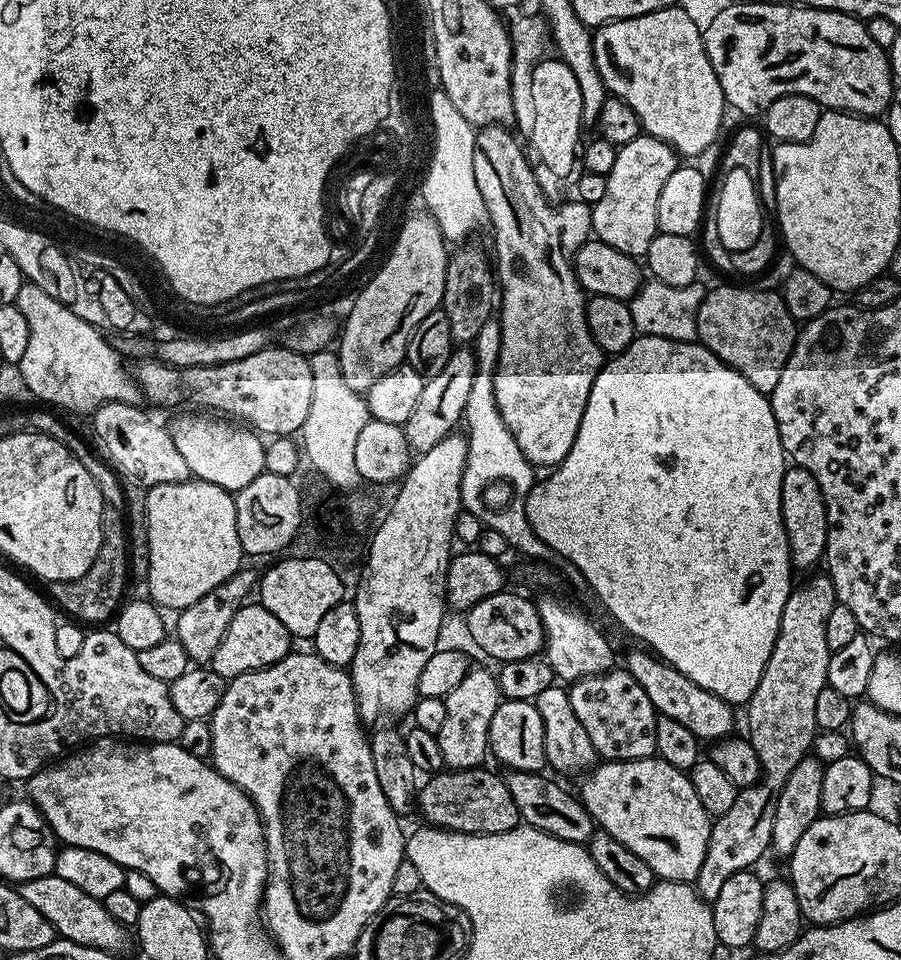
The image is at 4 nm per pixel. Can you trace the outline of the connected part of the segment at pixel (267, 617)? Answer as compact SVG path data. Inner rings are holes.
M246 602L230 618L230 626L226 630L225 637L218 644L218 650L214 650L210 667L222 676L226 681L238 678L238 674L250 674L250 670L262 670L266 666L274 666L274 662L282 662L288 653L293 651L294 638L266 610L259 602Z

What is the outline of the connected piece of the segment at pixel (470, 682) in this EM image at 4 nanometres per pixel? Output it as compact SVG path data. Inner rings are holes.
M469 667L466 678L450 690L450 694L443 697L446 706L446 718L442 725L442 730L438 730L438 747L442 749L445 769L457 772L458 770L470 770L479 768L485 763L484 759L489 759L490 749L488 739L490 738L490 718L494 718L494 710L498 710L501 702L500 681L495 671L487 672L484 668Z

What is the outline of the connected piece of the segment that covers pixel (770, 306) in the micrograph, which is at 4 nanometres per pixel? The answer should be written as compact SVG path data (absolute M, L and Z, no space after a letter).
M711 288L704 294L698 310L699 343L710 349L724 364L729 364L750 386L771 394L782 378L782 370L796 345L797 321L786 310L779 291L763 292L760 288Z

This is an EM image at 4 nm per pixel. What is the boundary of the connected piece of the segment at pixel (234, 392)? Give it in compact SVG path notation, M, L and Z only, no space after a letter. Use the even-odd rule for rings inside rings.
M269 346L261 352L250 354L250 358L229 364L215 364L209 368L171 368L155 358L145 359L141 364L144 365L140 369L135 369L134 379L140 386L143 399L152 404L161 404L164 408L197 404L200 407L197 409L211 410L213 413L235 418L268 438L291 437L294 432L299 433L306 422L306 414L310 414L310 393L314 391L314 378L310 374L308 357L293 352L291 348Z

